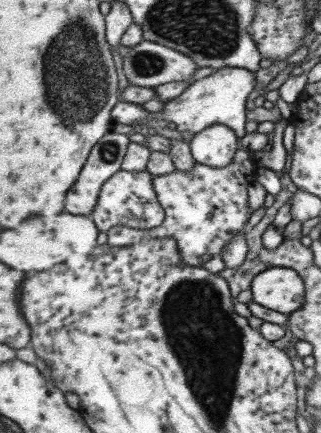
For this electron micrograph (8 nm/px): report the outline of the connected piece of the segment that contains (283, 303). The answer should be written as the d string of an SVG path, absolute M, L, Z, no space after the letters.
M267 267L254 275L249 289L256 304L286 315L304 300L302 279L290 268Z

